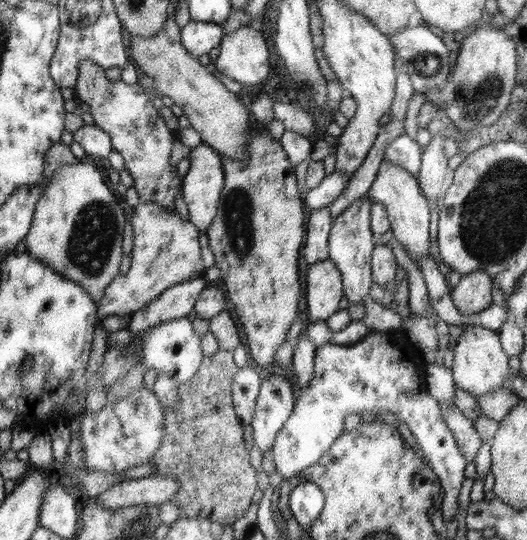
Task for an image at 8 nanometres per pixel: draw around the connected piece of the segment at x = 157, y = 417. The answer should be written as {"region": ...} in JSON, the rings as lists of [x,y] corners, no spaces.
{"region":[[[141,386],[116,403],[108,402],[98,412],[80,415],[81,443],[85,454],[85,468],[116,474],[146,464],[162,444],[164,411],[154,392]]]}

